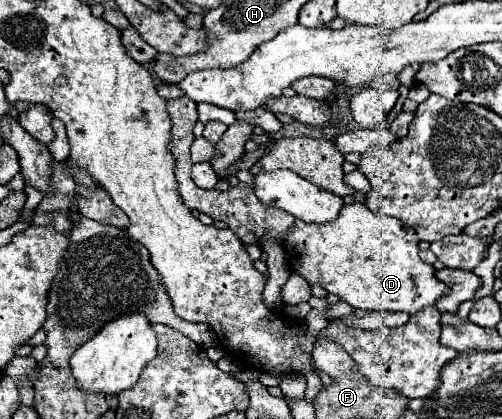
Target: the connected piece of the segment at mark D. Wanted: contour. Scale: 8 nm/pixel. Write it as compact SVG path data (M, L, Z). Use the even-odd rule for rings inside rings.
M353 202L345 204L335 222L327 224L305 224L295 220L291 234L285 238L283 246L289 250L289 266L293 272L305 276L309 284L321 284L329 294L337 294L353 308L363 310L385 310L385 312L407 312L415 314L425 306L433 306L441 296L449 294L451 288L445 286L437 276L431 264L421 262L419 258L419 240L415 230L405 226L401 220L387 214L373 214L365 204Z

